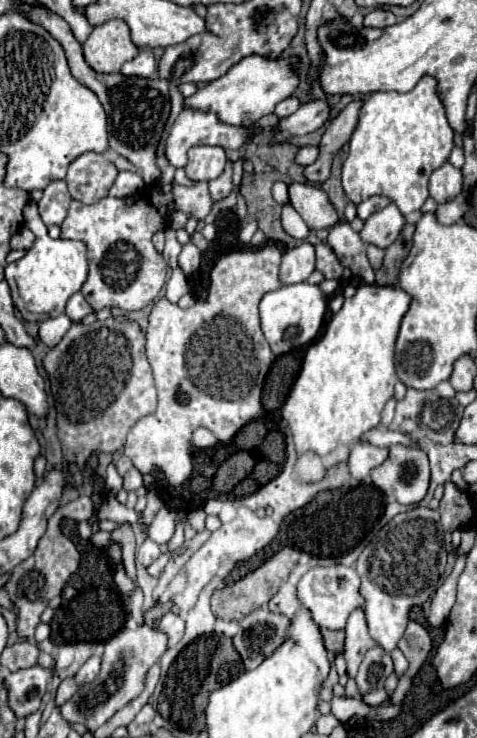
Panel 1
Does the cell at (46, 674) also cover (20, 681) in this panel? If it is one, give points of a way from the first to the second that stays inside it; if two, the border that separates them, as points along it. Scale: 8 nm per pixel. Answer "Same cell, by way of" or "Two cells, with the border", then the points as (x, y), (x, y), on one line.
Same cell, by way of (28, 673)

